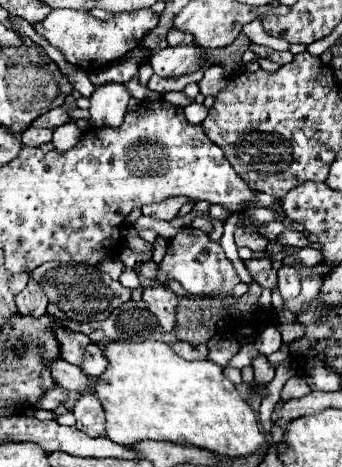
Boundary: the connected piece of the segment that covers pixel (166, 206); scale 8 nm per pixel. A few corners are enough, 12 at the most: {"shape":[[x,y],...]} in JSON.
{"shape":[[184,196],[166,198],[142,208],[146,216],[172,220],[184,204]]}

